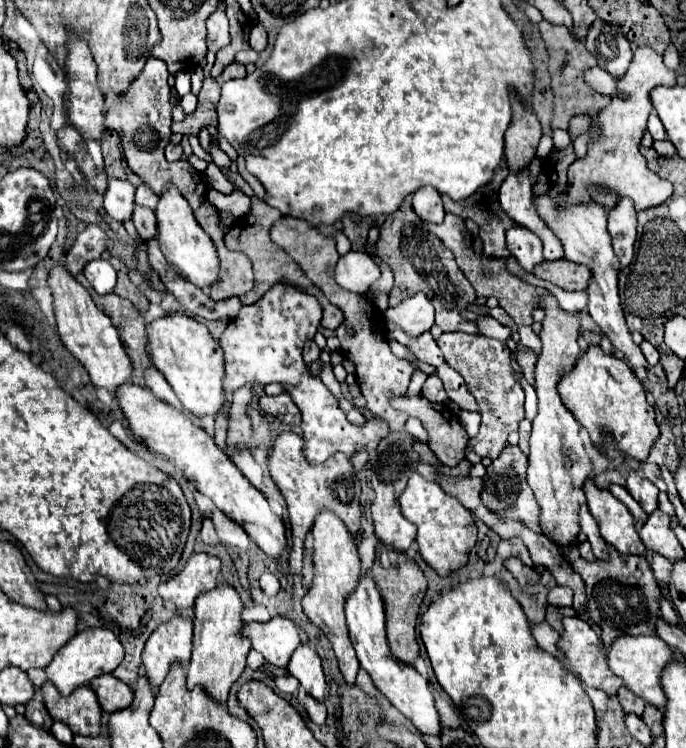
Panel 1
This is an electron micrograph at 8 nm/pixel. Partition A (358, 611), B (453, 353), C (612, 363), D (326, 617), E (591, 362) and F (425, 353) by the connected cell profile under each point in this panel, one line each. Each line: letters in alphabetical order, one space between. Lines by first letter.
A
B
C E
D
F

